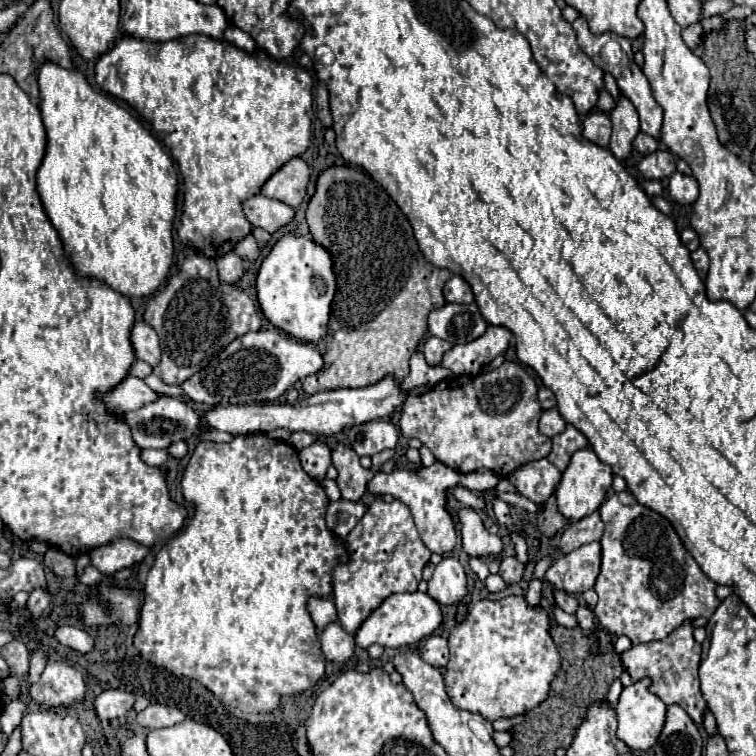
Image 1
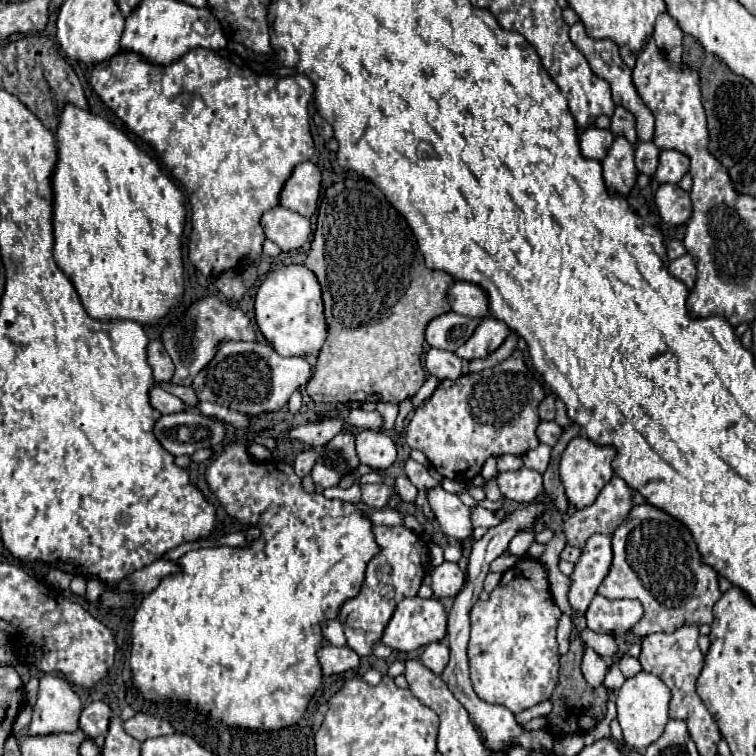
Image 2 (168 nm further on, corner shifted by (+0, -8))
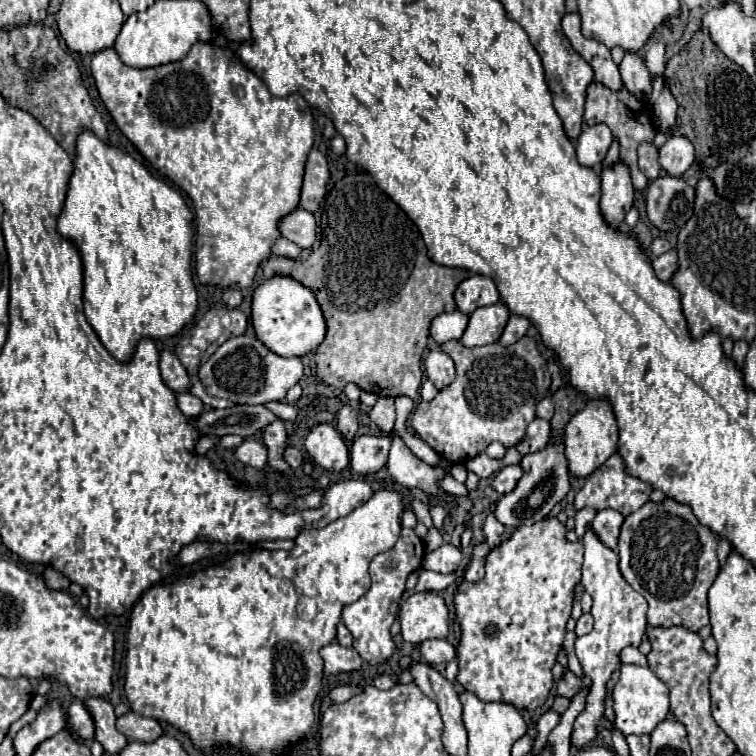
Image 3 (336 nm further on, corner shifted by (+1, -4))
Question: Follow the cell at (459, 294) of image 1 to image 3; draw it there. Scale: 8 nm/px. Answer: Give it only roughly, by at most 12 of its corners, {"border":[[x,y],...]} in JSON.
{"border":[[470,275],[456,289],[456,305],[470,315],[494,305],[500,293],[486,275]]}

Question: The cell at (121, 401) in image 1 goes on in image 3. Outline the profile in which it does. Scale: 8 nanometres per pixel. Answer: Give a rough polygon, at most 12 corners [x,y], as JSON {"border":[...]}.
{"border":[[178,393],[178,407],[184,415],[196,417],[204,403],[190,393]]}

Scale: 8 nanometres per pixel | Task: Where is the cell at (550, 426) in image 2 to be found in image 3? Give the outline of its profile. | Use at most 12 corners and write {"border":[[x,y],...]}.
{"border":[[540,417],[528,425],[518,453],[534,453],[550,441],[550,423]]}

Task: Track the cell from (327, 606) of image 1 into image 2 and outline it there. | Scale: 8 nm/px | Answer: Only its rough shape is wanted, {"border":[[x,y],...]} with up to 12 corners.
{"border":[[339,619],[323,621],[321,631],[329,643],[345,645]]}

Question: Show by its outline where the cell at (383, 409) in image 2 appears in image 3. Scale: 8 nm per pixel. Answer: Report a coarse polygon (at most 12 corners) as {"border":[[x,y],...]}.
{"border":[[392,437],[386,471],[404,489],[422,489],[452,505],[438,487],[442,467],[418,459]]}

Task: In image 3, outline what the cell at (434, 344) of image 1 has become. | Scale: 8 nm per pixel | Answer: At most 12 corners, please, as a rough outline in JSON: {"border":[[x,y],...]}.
{"border":[[440,349],[424,361],[426,377],[444,389],[454,381],[454,361]]}

